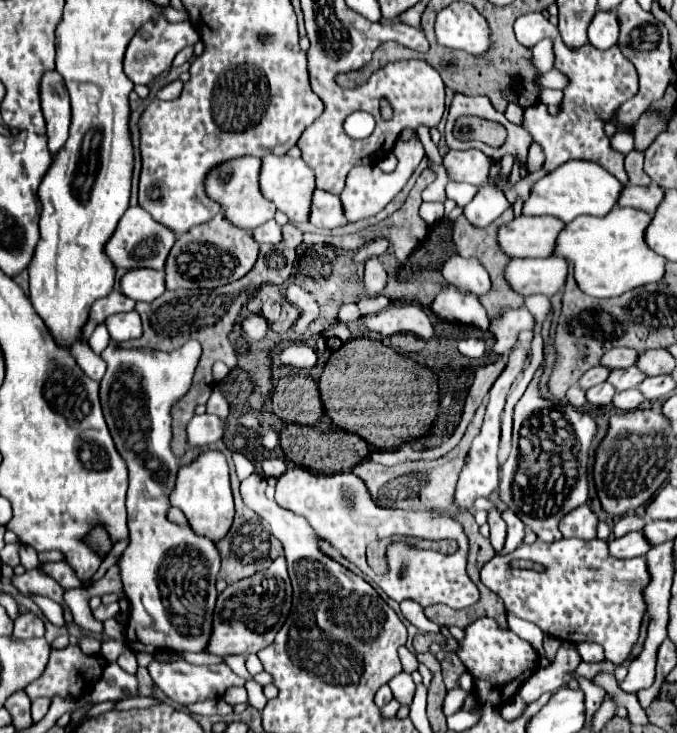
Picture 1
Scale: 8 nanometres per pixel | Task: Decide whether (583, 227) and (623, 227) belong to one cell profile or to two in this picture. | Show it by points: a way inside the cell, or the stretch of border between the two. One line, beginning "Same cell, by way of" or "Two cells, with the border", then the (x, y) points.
Same cell, by way of (603, 226)

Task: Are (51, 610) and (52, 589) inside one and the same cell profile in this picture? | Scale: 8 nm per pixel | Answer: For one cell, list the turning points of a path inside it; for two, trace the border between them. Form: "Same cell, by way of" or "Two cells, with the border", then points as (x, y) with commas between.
Two cells, with the border (29, 596), (30, 594), (36, 594), (36, 596), (45, 596), (49, 599), (52, 599), (53, 601), (56, 601), (63, 610), (63, 615), (66, 624)

